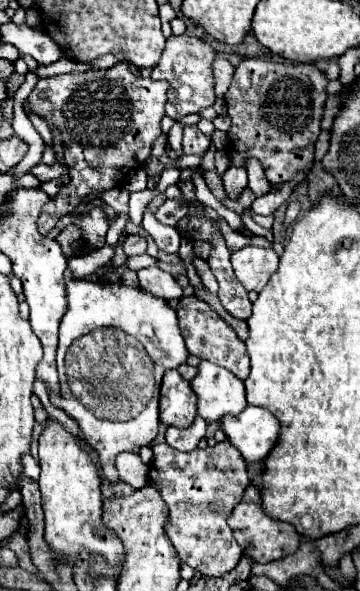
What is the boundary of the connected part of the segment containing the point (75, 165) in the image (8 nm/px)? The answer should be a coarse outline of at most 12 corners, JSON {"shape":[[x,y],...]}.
{"shape":[[124,62],[38,80],[70,182],[44,236],[92,190],[122,186],[162,134],[168,84]]}

